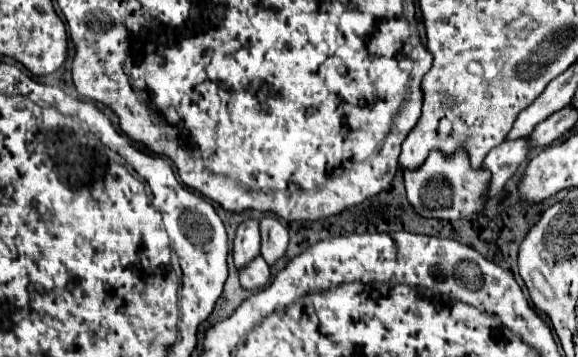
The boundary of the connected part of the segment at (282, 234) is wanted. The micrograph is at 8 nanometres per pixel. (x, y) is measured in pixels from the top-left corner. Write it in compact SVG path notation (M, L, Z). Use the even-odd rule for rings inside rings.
M264 216L260 220L262 234L262 258L268 266L274 266L280 258L284 258L288 248L288 230L274 216Z

